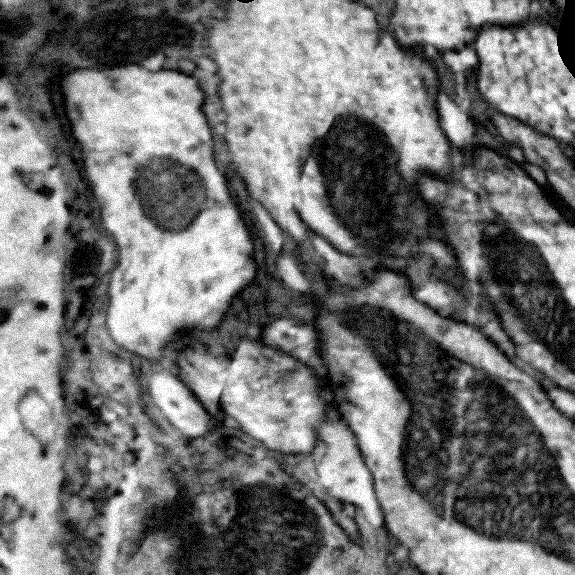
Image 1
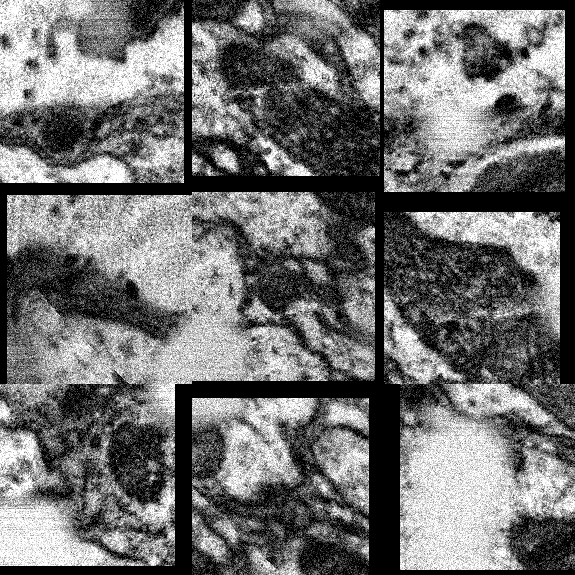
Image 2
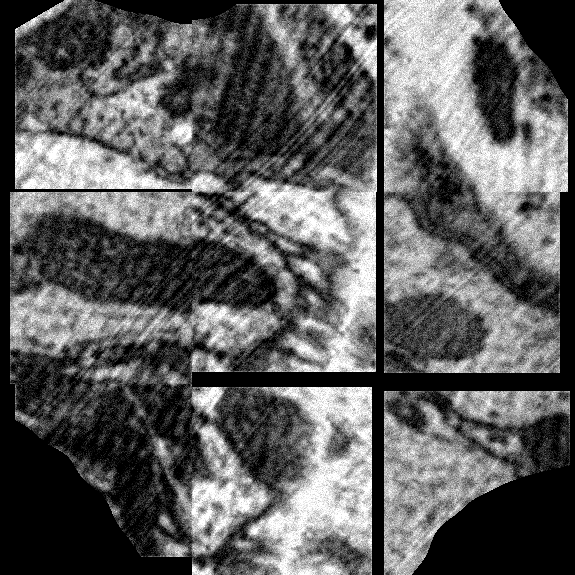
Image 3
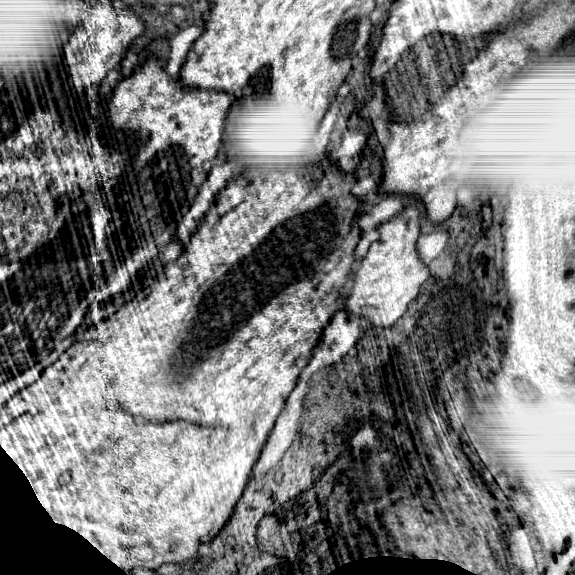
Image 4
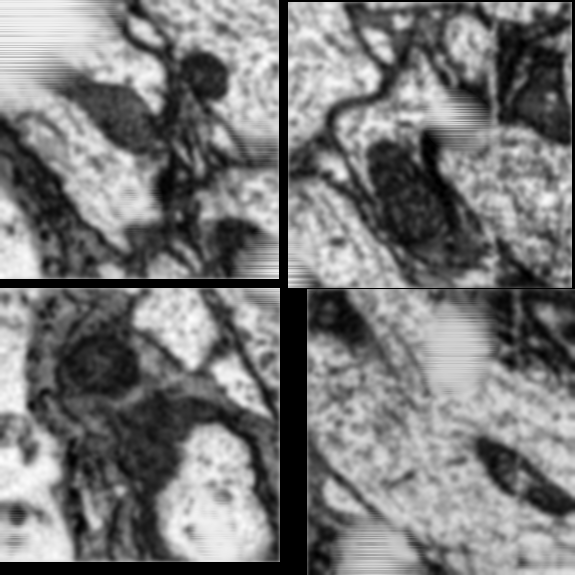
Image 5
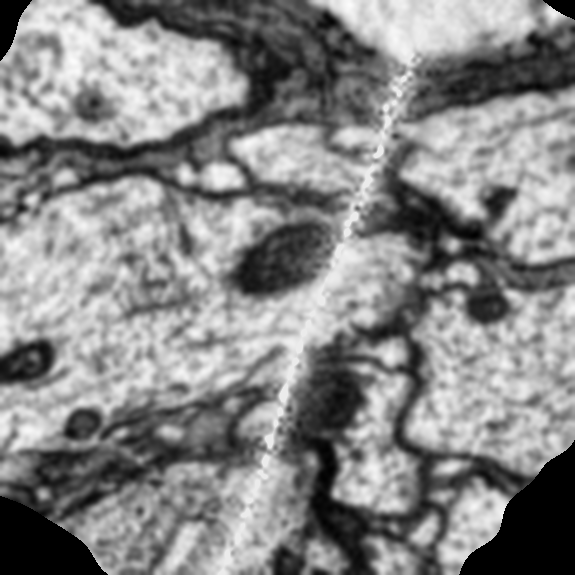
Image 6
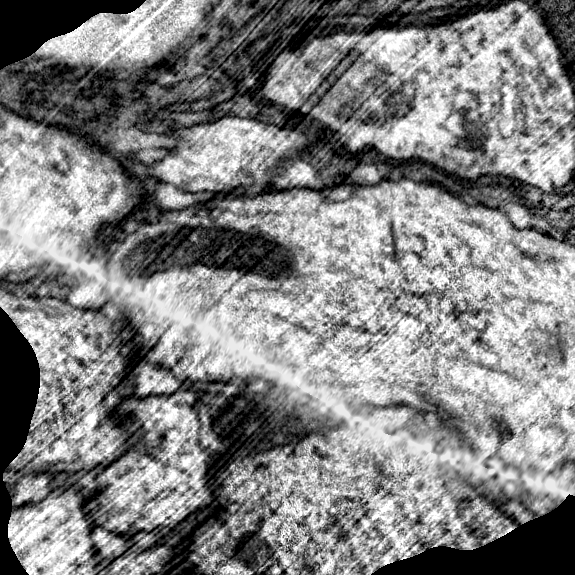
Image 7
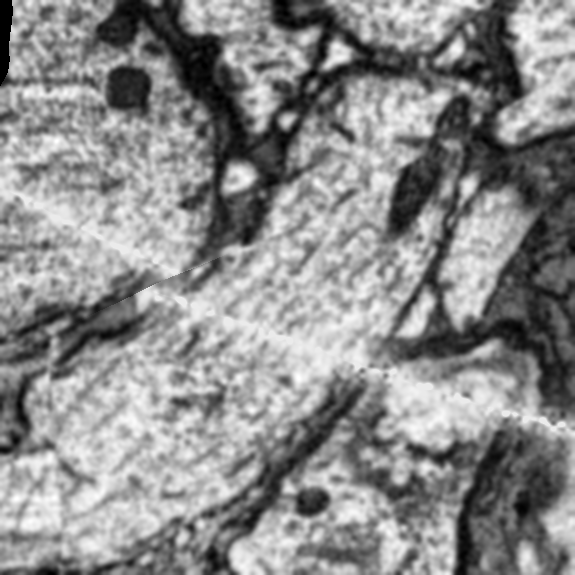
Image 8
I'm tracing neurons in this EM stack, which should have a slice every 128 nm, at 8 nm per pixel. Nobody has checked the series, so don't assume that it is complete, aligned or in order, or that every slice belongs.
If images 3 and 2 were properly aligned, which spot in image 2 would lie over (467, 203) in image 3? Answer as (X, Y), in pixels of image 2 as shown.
(55, 105)

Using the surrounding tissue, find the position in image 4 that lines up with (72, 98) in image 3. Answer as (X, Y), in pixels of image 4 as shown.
(232, 559)

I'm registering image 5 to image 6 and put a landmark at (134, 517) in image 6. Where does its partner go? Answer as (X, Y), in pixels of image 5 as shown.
(553, 273)

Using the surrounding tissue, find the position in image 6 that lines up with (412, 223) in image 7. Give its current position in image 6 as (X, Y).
(161, 204)

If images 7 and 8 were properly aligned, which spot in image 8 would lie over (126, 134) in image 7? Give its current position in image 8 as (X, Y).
(511, 213)

